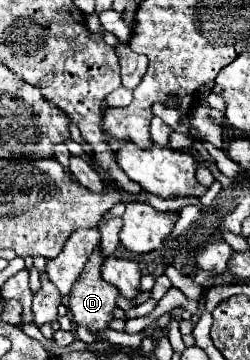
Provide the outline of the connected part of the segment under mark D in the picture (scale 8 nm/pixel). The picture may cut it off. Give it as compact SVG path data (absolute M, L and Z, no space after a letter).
M96 249L68 297L68 307L74 323L88 327L94 335L108 329L110 321L114 319L116 299L120 295L114 285L108 285L102 279L100 267L102 255L100 249Z

